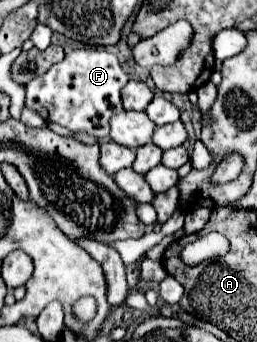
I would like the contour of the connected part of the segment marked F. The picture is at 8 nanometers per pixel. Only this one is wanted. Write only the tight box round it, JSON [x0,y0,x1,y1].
[25,49,129,137]

